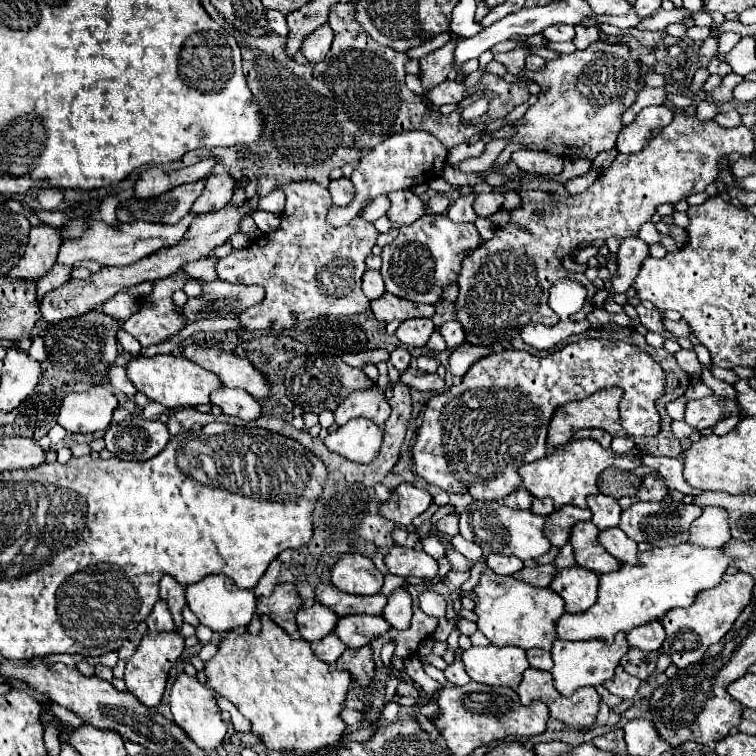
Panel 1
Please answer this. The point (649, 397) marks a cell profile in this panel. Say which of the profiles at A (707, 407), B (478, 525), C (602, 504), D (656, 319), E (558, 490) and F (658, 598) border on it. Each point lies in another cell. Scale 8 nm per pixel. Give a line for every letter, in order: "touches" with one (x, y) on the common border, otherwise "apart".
A: apart
B: touches (488, 500)
C: apart
D: apart
E: touches (527, 463)
F: apart

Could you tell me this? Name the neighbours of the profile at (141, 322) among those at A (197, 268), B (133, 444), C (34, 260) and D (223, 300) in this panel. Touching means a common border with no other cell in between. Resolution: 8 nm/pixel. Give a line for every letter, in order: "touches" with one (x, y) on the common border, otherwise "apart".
A: touches (185, 273)
B: apart
C: apart
D: touches (181, 316)

